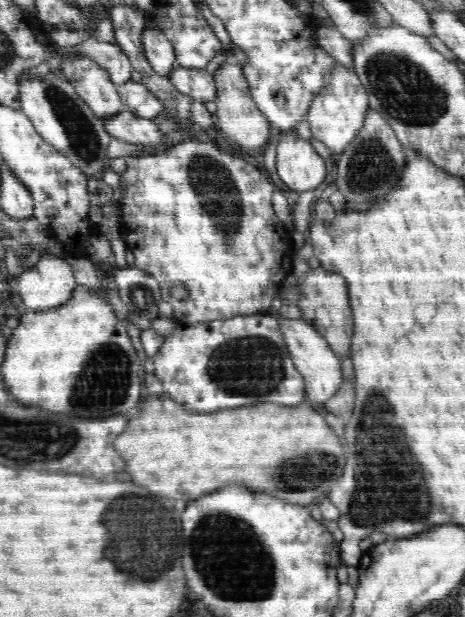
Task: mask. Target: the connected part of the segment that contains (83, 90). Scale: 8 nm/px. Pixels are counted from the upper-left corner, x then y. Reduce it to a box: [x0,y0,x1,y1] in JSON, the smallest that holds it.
[61,59,126,121]

